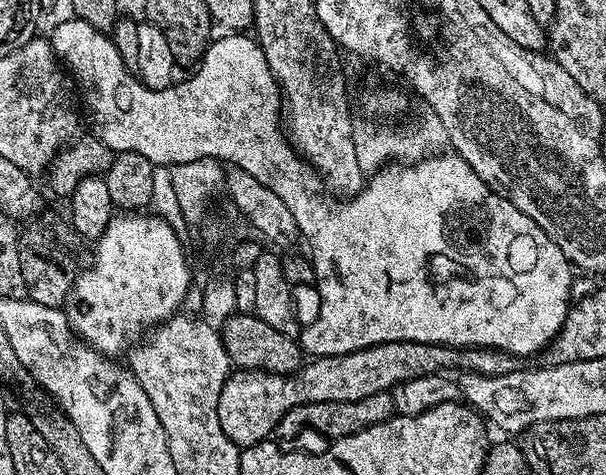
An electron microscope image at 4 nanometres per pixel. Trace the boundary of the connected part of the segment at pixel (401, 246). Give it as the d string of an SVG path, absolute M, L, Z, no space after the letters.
M68 16L65 22L60 22L50 33L52 50L57 59L66 67L67 73L76 77L76 82L80 85L80 94L84 97L84 106L88 109L88 114L92 117L92 122L96 125L95 137L101 138L113 152L128 151L144 156L146 160L155 166L167 166L169 168L178 164L190 164L190 160L199 158L214 158L221 164L231 164L235 169L250 172L262 184L266 184L286 204L290 216L294 216L297 227L308 226L308 238L312 241L313 254L310 254L313 272L315 274L315 285L322 296L322 308L318 320L314 324L303 327L299 331L298 341L305 355L312 358L325 358L326 356L342 356L350 352L365 350L378 344L387 342L421 342L422 344L438 344L439 346L455 346L457 348L499 348L513 356L520 354L536 354L545 349L555 339L556 334L563 326L573 301L571 294L571 282L574 277L574 267L568 258L546 236L546 232L526 212L514 208L508 198L503 198L496 191L491 190L487 184L480 179L478 172L462 160L458 153L451 153L442 156L434 156L432 159L418 161L417 166L392 166L385 165L375 175L369 177L364 183L363 190L360 190L354 197L343 202L337 202L330 197L320 174L316 167L307 158L298 153L297 147L284 139L284 134L280 131L280 102L282 103L282 91L279 82L272 74L270 64L262 52L259 41L255 37L244 32L224 32L213 37L208 44L208 50L199 60L195 67L196 75L189 82L177 81L171 86L161 90L149 90L137 75L130 73L126 65L123 64L118 48L112 43L111 37L105 31L94 28L86 24L86 20L75 16Z

